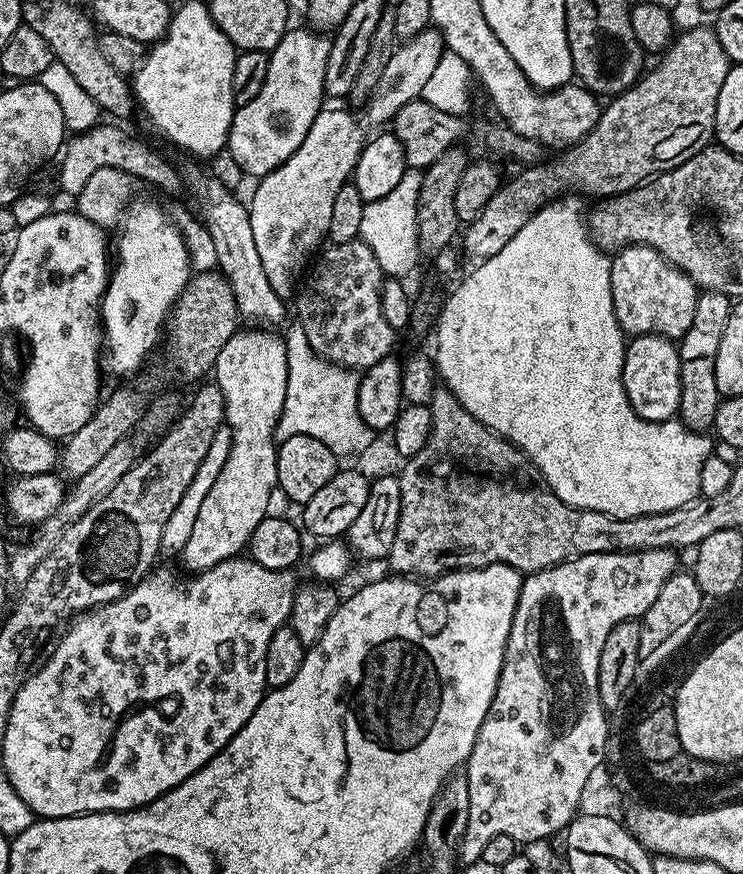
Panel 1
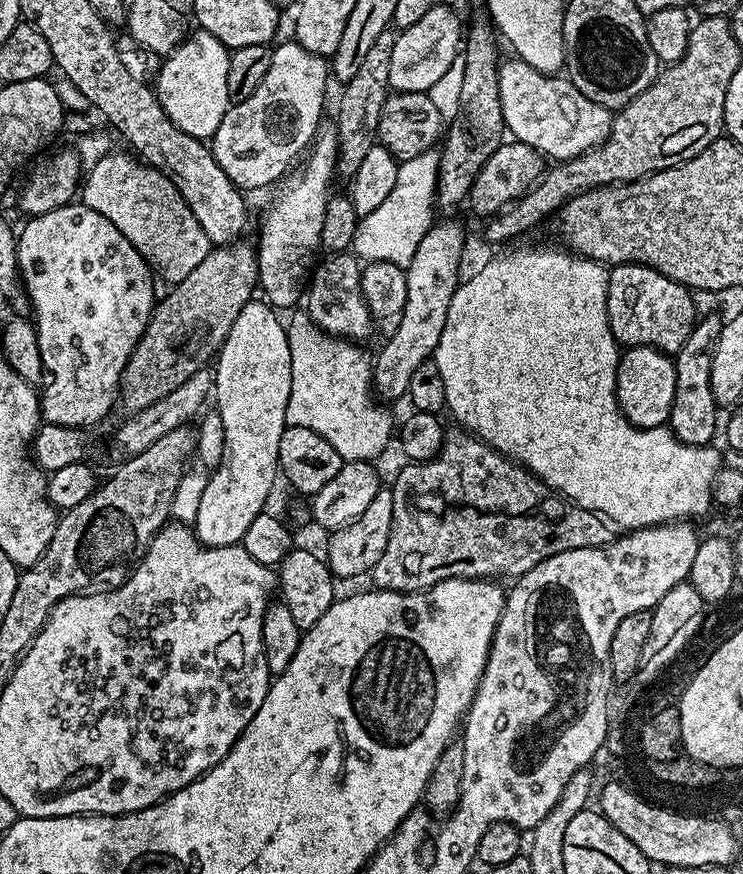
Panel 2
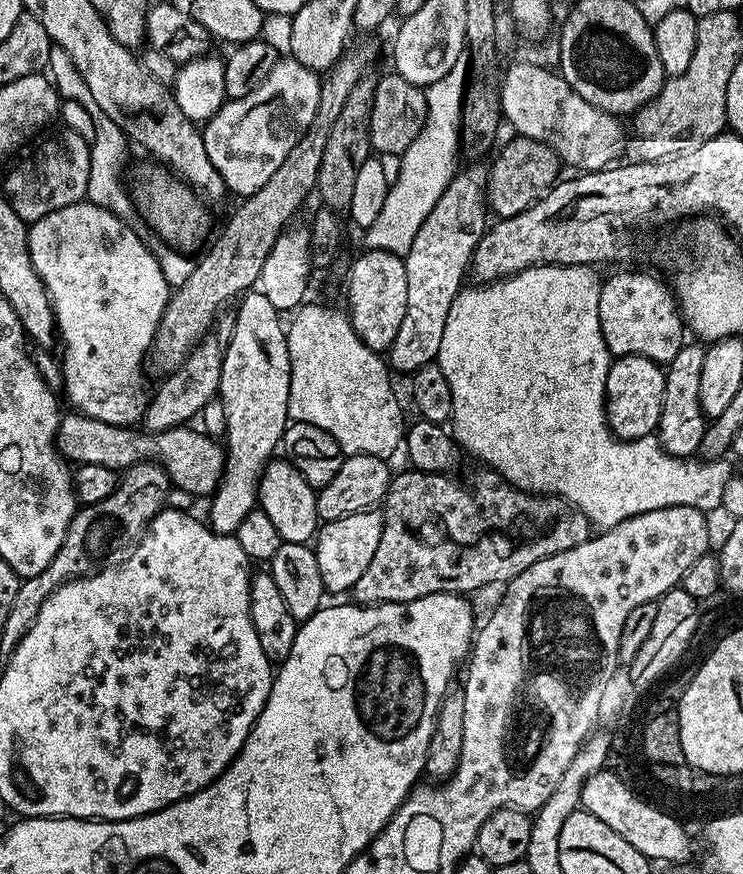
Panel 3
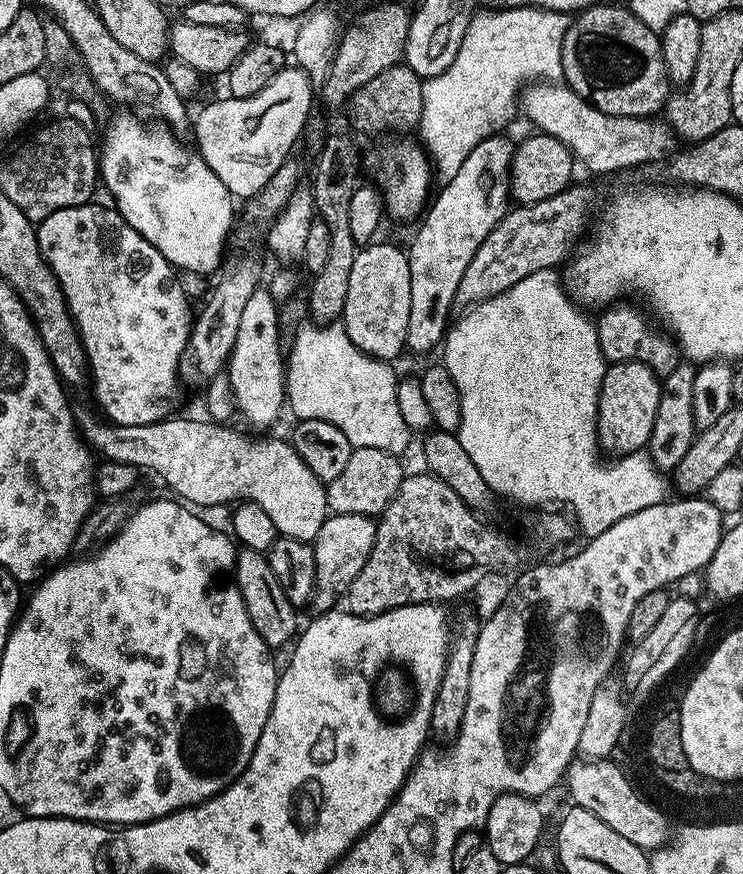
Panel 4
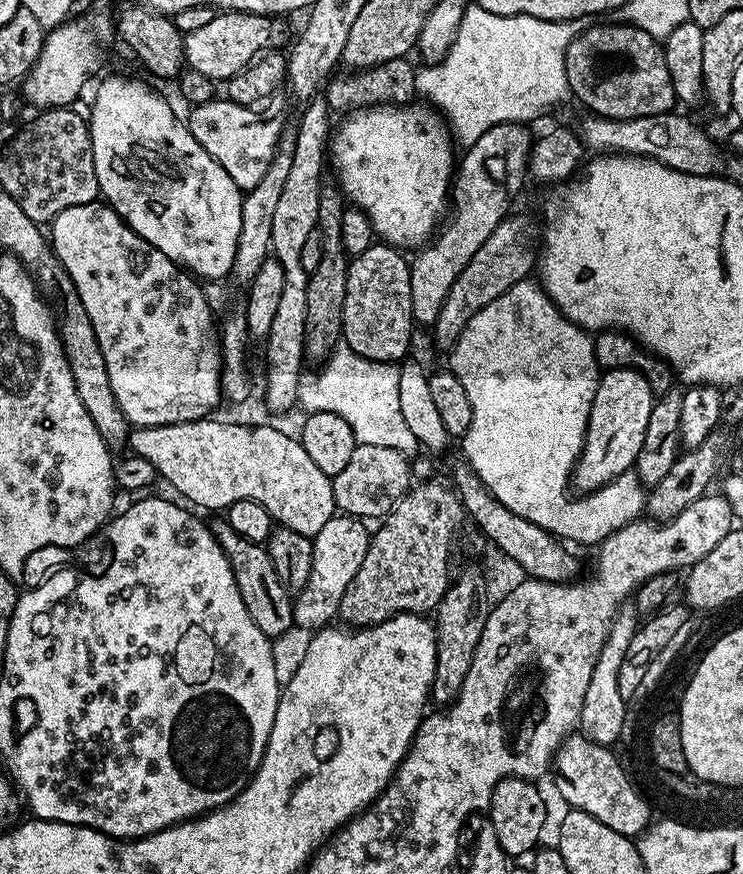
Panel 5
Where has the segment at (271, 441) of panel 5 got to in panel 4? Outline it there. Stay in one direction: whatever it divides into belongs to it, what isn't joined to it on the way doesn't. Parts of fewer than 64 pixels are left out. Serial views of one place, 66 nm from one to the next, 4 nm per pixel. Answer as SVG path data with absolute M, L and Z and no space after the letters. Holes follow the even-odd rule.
M88 410L75 411L85 443L103 459L152 470L181 501L199 508L252 500L273 519L277 533L311 543L329 515L325 483L314 474L287 440L249 438L212 420L167 416L156 423L122 426L100 423Z

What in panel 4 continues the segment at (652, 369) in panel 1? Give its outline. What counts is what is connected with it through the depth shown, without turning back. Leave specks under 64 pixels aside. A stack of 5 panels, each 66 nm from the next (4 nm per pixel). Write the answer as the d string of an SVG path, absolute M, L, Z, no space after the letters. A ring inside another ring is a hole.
M618 362L605 367L598 398L596 436L609 457L623 458L647 445L650 430L654 430L654 414L658 414L660 381L661 377L655 376L650 366L642 362Z

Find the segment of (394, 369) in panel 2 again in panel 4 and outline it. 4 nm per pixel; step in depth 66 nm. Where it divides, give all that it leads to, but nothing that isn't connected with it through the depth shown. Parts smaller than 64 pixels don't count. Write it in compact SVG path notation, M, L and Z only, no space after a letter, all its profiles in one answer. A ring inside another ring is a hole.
M486 136L482 142L478 142L478 146L474 146L474 150L467 155L466 162L462 162L459 167L458 174L442 185L437 196L435 193L431 197L419 221L420 229L417 230L412 245L407 245L410 262L410 322L406 325L406 348L409 353L428 352L435 344L437 347L443 341L454 312L458 282L462 282L462 274L466 274L466 266L470 266L470 258L478 254L478 246L486 242L486 234L490 234L490 230L494 230L494 226L498 226L498 222L510 211L509 172L514 144L505 136Z

